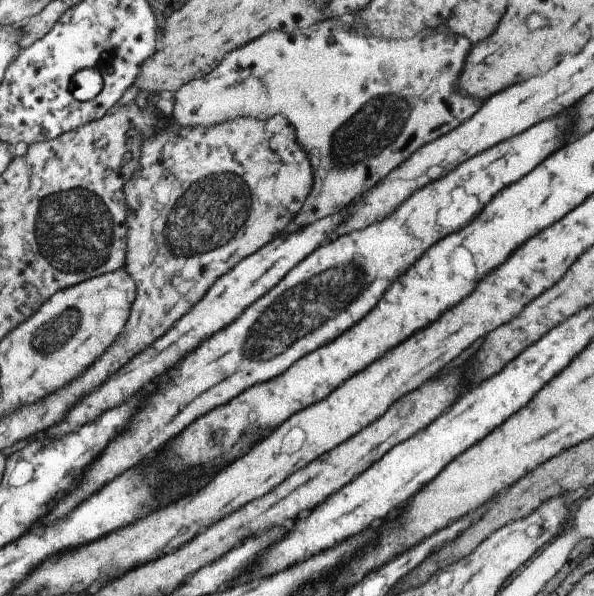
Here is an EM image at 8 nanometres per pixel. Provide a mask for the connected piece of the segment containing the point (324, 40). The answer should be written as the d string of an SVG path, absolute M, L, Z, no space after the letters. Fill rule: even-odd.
M335 19L315 23L309 29L297 29L291 33L265 33L263 37L258 37L255 41L249 42L242 47L238 47L229 52L229 55L223 58L223 61L205 77L197 80L191 80L188 84L181 86L179 91L173 94L174 110L172 113L175 120L181 127L209 127L223 123L225 120L232 120L240 117L257 117L257 119L267 119L267 105L269 105L269 117L273 117L273 111L281 111L287 115L287 119L293 123L295 133L299 137L299 145L307 151L309 161L313 172L313 185L310 194L305 200L304 206L293 218L293 221L284 229L283 233L292 234L305 226L311 225L314 221L333 215L346 206L349 206L358 196L362 196L369 191L378 181L388 176L388 173L399 167L410 155L413 155L420 147L429 142L444 136L451 129L455 129L464 121L467 121L477 109L479 103L469 96L461 94L456 87L456 81L466 62L466 55L471 49L471 41L465 37L457 37L452 31L449 33L435 33L435 35L423 35L418 33L416 36L407 39L407 41L385 41L385 39L375 39L375 37L363 37L357 33L349 33L347 29L337 27Z

